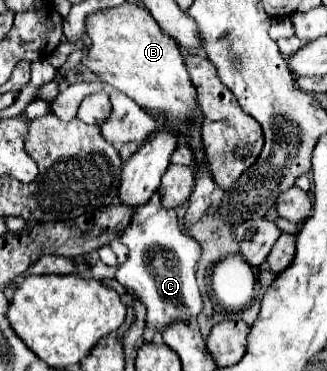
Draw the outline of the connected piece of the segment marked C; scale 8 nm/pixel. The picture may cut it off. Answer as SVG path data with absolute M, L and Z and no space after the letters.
M153 194L135 210L121 242L129 248L129 258L117 268L115 278L131 298L147 308L147 328L161 332L175 322L189 322L201 312L203 302L195 284L195 266L201 258L201 246L179 228L175 210L161 206L159 194Z

